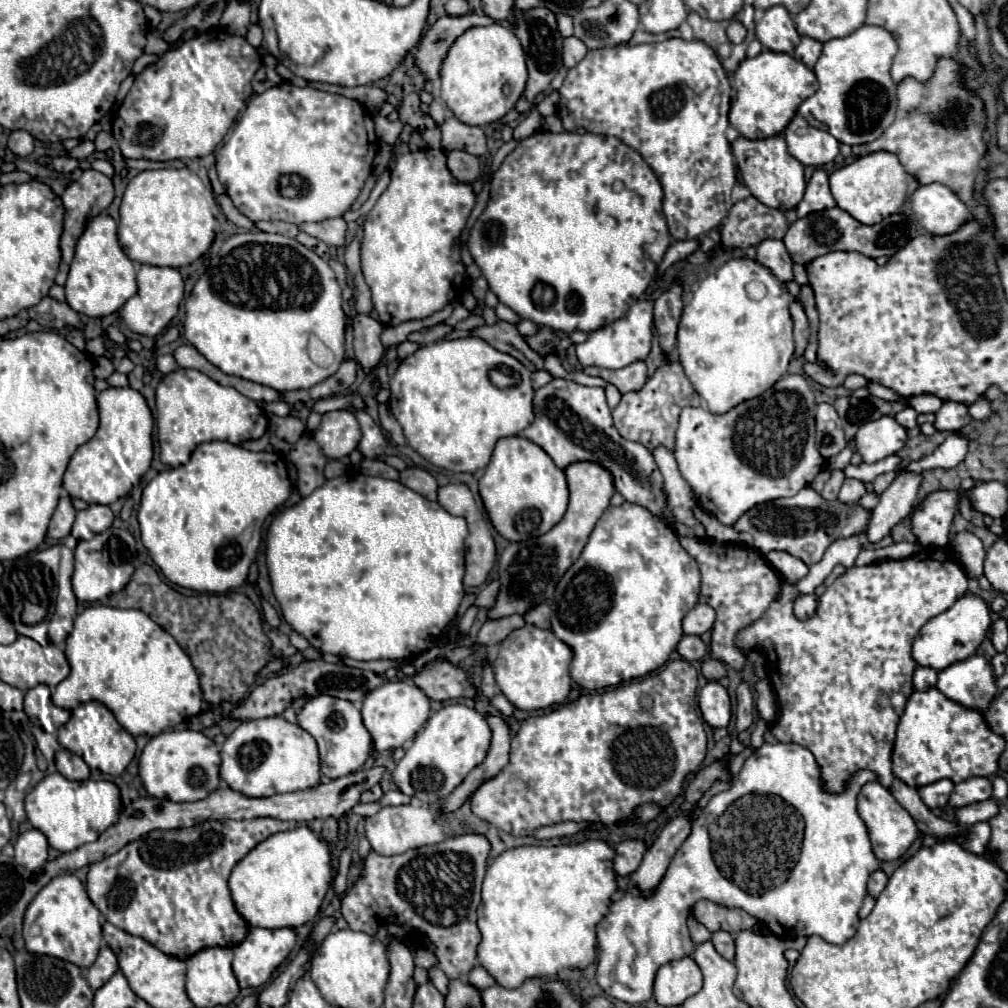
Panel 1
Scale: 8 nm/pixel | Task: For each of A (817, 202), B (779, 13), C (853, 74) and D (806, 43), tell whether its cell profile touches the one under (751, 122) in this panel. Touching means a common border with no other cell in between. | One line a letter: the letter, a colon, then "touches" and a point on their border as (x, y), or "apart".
A: apart
B: touches (777, 51)
C: touches (814, 92)
D: touches (801, 62)

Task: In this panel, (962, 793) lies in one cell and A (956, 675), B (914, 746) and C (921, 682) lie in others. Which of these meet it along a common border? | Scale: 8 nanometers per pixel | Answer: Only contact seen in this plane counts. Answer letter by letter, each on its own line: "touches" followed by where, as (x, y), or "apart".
A: apart
B: touches (971, 777)
C: apart

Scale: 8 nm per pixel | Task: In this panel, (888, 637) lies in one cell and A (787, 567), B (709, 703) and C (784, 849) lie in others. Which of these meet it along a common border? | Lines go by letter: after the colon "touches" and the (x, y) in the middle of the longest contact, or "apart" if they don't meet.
A: touches (788, 581)
B: apart
C: touches (821, 769)

